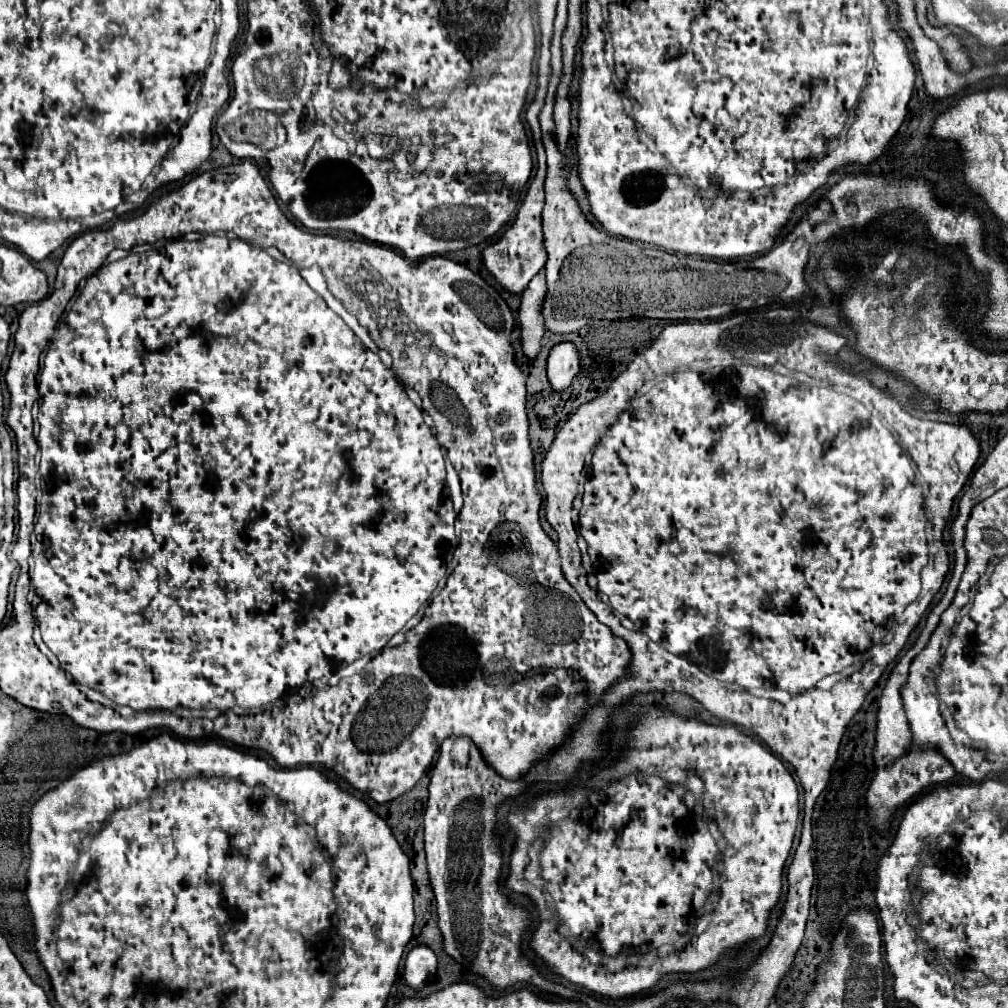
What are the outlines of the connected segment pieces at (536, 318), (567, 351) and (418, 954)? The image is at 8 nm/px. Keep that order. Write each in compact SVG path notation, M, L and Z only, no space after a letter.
M544 269L530 281L528 289L522 293L522 303L518 309L518 327L520 327L520 345L524 357L536 357L542 349L544 339L544 319L540 315L542 301L546 297L546 279Z
M558 343L548 357L548 383L554 391L564 391L570 387L580 371L578 349L572 343Z
M418 945L418 947L410 949L406 955L404 981L414 991L420 991L420 989L424 989L426 983L434 981L436 969L438 969L438 961L436 961L434 951L426 945Z

